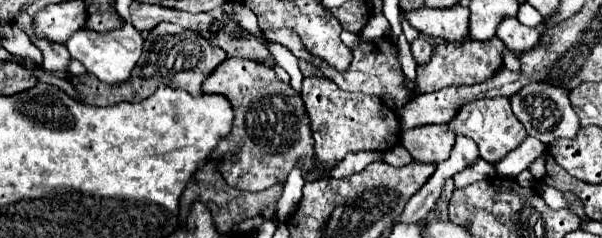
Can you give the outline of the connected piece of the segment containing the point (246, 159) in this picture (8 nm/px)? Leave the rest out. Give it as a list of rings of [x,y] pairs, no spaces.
[[[227,58],[203,82],[203,92],[229,98],[235,112],[231,134],[221,140],[227,144],[221,144],[211,152],[211,160],[221,160],[219,174],[229,186],[247,192],[261,192],[273,184],[283,184],[299,160],[303,162],[305,176],[319,168],[313,154],[315,140],[311,134],[311,120],[307,118],[301,94],[293,90],[291,84],[281,82],[273,68],[241,58]]]

